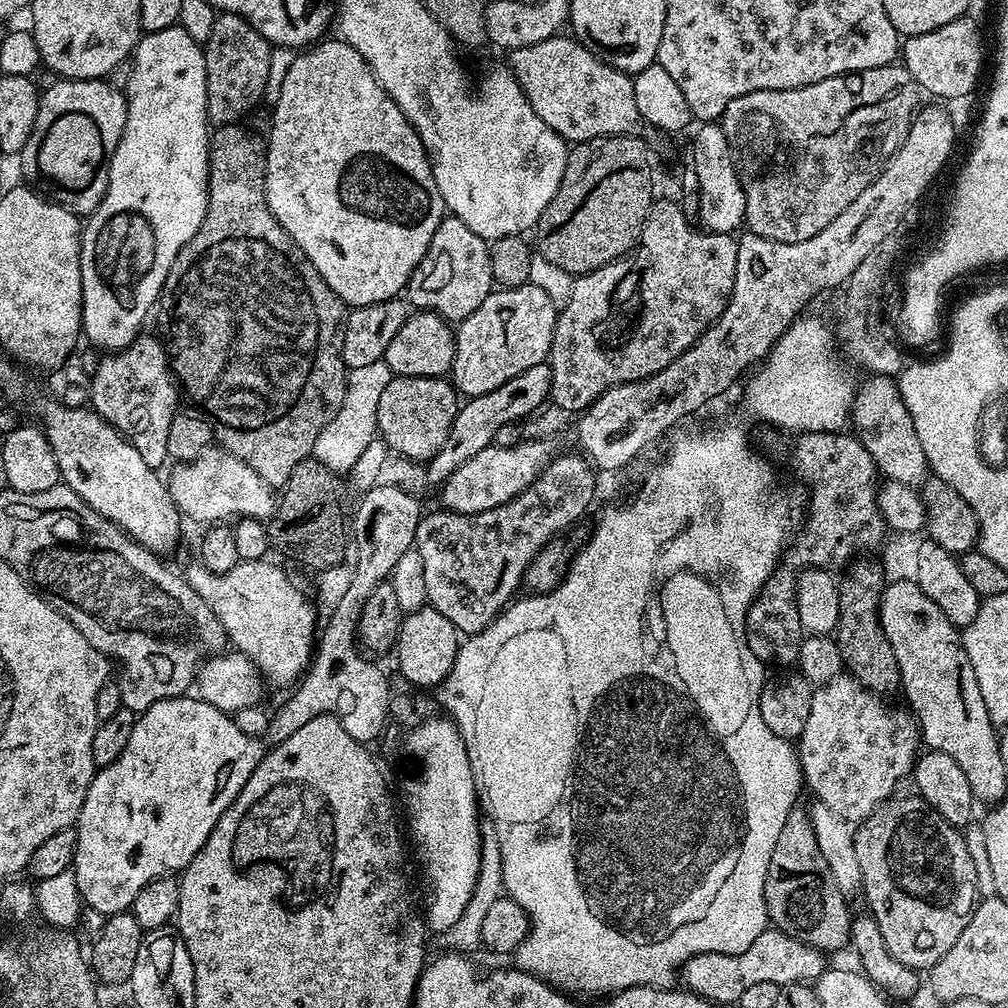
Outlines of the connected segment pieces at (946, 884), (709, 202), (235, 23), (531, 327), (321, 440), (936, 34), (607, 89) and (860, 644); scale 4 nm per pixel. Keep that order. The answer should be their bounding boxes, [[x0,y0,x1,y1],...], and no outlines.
[[854,795,978,970],[690,122,746,234],[202,12,273,126],[450,284,557,398],[313,360,393,474],[903,14,984,100],[506,34,641,142],[834,558,901,693]]

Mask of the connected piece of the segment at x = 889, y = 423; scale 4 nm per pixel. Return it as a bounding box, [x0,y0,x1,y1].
[850,376,929,487]

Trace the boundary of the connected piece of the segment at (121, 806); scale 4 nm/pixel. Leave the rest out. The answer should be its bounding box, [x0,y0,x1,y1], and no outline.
[74,694,266,905]

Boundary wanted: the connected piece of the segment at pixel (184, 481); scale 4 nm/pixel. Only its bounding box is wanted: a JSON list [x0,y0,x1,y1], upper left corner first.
[166,448,277,526]

